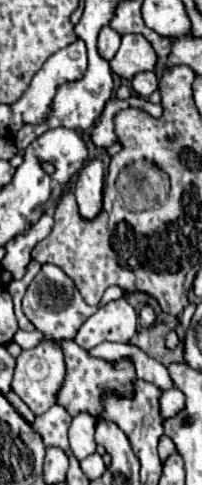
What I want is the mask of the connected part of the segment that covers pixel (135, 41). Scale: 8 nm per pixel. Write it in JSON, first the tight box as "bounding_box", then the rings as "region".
{"bounding_box":[109,35,157,79],"region":[[[123,35],[119,51],[109,63],[113,73],[131,79],[139,71],[151,71],[157,63],[157,55],[143,35]]]}

